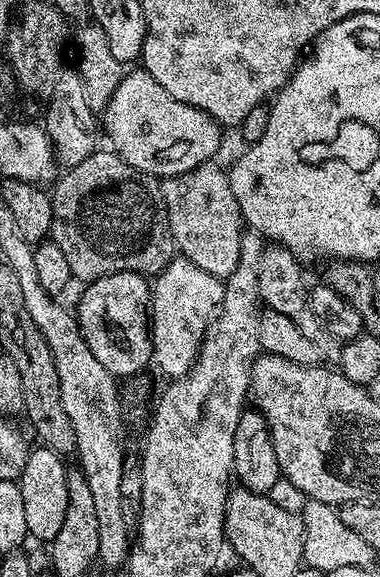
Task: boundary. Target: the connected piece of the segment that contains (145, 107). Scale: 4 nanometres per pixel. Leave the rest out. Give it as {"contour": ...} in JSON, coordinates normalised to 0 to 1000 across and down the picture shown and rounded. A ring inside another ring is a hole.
{"contour":[[[376,121],[339,123],[329,130],[311,156],[271,189],[268,215],[271,220],[274,215],[284,220],[284,236],[297,250],[292,255],[305,269],[321,272],[342,288],[353,288],[353,295],[374,295],[384,303],[413,308],[489,302],[489,295],[511,295],[521,288],[550,282],[566,272],[558,269],[579,256],[582,217],[558,208],[553,198],[489,177],[468,177],[455,166],[437,163],[437,156],[426,156],[416,142],[405,142],[400,130]]]}

